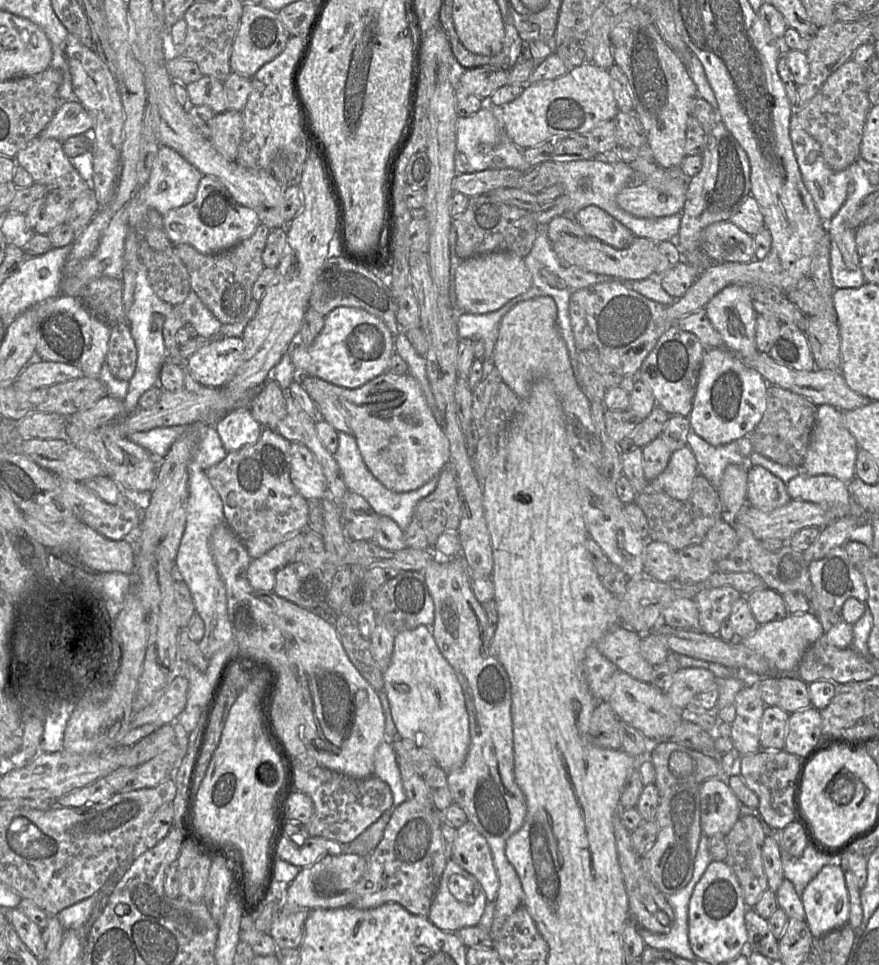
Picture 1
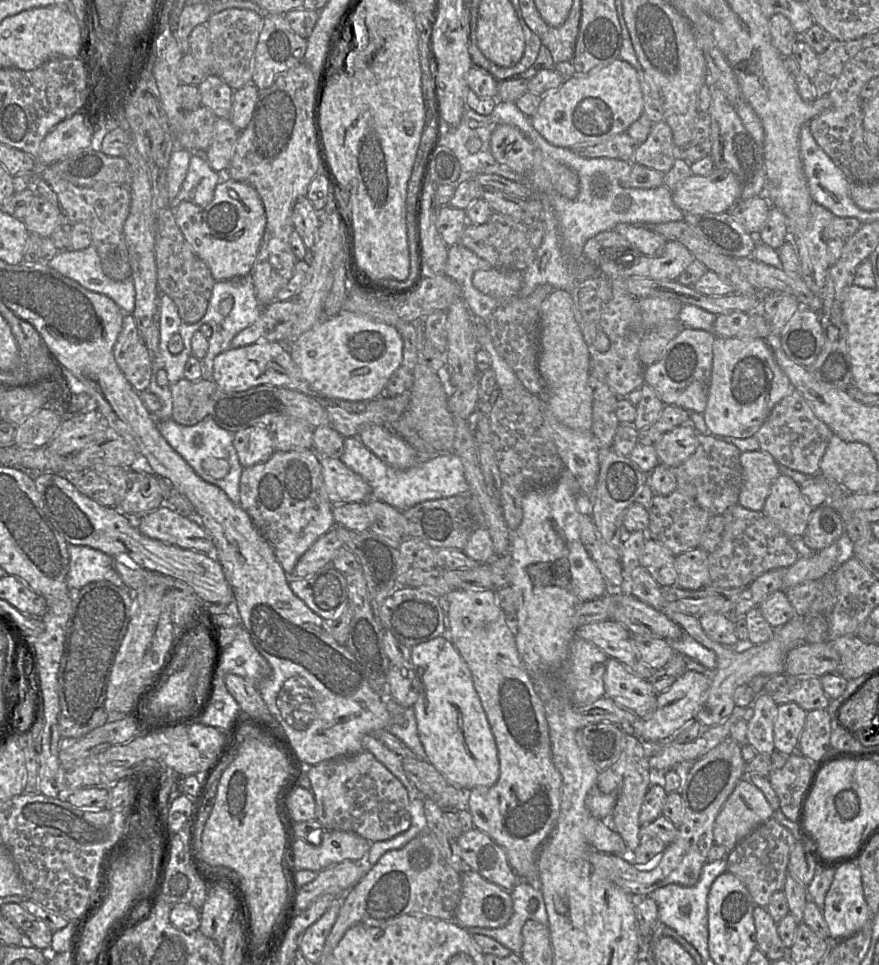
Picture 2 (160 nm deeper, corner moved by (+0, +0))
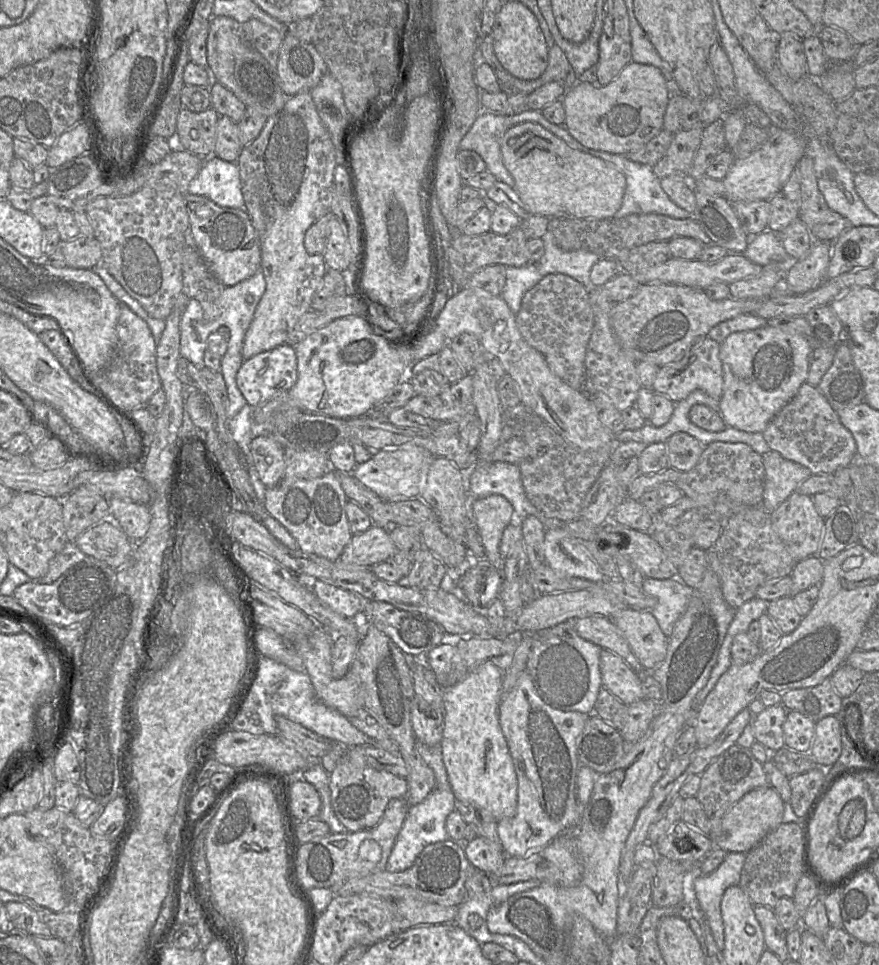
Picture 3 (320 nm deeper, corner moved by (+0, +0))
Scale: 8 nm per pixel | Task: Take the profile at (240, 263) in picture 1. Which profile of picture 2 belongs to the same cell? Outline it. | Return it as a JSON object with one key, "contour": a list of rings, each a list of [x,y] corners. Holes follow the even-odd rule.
{"contour":[[[303,61],[279,74],[270,87],[259,90],[251,121],[239,133],[227,169],[231,180],[248,183],[256,189],[265,209],[266,228],[258,255],[250,272],[250,279],[255,286],[258,302],[264,308],[276,300],[277,293],[294,275],[294,269],[299,260],[290,245],[290,236],[294,231],[293,208],[297,199],[306,195],[313,178],[324,171],[321,156],[322,134],[318,115],[321,94],[317,90],[318,83],[316,76]]]}

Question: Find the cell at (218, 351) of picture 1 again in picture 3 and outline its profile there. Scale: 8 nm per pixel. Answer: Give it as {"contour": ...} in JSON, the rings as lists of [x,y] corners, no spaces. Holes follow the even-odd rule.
{"contour":[[[280,345],[244,360],[236,374],[236,384],[250,406],[256,406],[279,393],[292,389],[298,377],[295,347]]]}

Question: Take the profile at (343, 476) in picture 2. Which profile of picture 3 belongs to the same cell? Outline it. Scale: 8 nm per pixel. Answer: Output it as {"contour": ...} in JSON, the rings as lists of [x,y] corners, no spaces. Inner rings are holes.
{"contour":[[[415,445],[384,447],[383,450],[373,454],[368,461],[357,464],[349,473],[386,502],[420,498],[422,481],[426,481],[433,457]]]}

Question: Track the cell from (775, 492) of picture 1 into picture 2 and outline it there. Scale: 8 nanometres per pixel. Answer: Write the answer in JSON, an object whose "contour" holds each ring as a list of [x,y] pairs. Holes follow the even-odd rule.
{"contour":[[[780,474],[772,483],[762,512],[788,537],[802,537],[814,508],[801,492],[801,485]]]}

